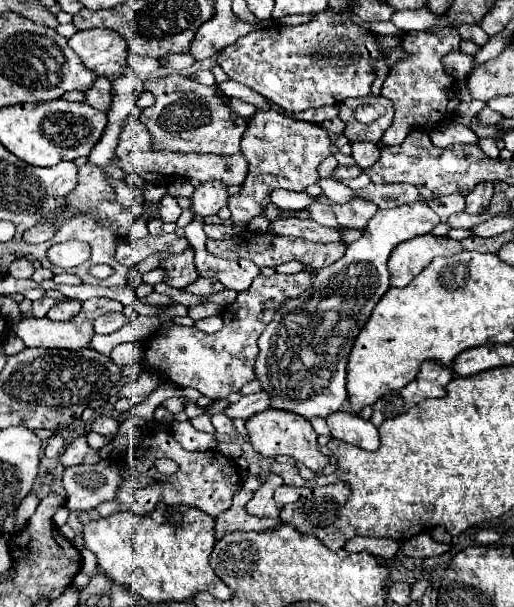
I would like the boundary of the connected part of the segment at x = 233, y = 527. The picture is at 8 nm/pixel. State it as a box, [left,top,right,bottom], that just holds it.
[215,490,279,538]

